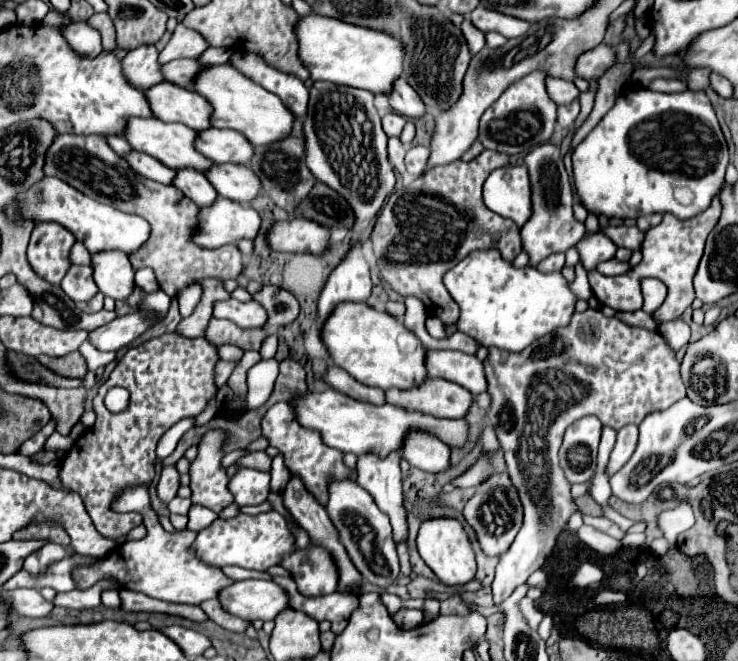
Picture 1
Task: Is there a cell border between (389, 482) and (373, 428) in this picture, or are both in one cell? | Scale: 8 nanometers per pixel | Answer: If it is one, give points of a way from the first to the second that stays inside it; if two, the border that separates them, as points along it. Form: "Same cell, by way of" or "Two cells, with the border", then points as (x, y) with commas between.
Two cells, with the border (358, 456), (364, 454), (377, 454), (380, 455), (380, 458), (386, 458), (387, 455), (390, 455), (392, 453), (400, 453)

